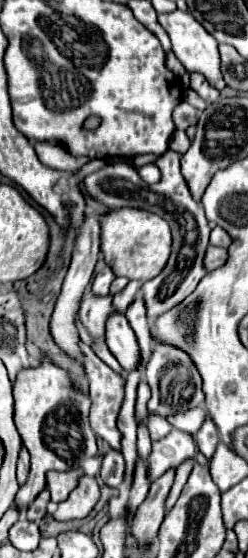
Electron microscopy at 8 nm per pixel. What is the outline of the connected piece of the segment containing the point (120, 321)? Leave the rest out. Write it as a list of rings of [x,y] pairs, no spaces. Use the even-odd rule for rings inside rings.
[[[115,315],[115,319],[107,319],[107,347],[113,353],[113,357],[119,361],[121,369],[125,373],[135,371],[141,365],[141,351],[135,337],[135,331],[131,329],[125,315]]]

